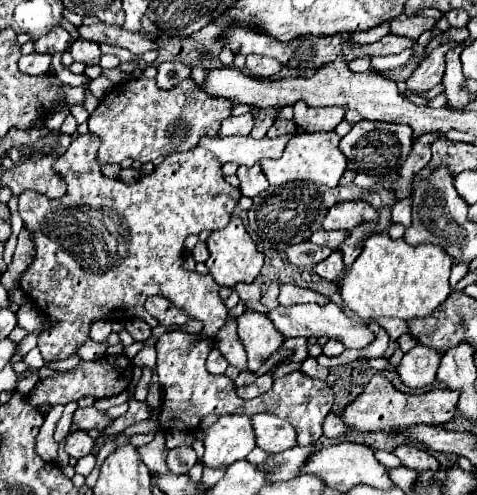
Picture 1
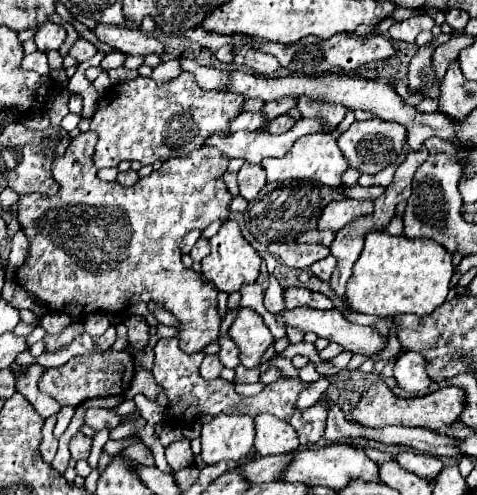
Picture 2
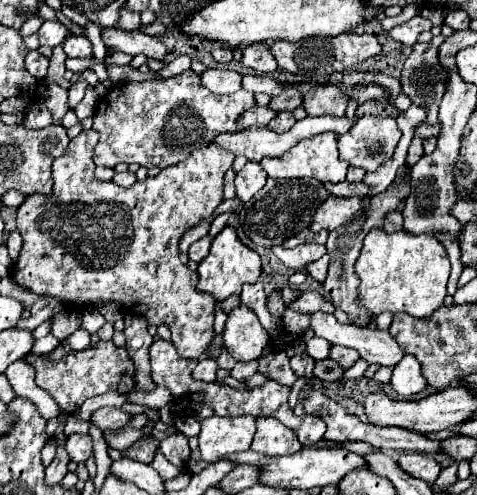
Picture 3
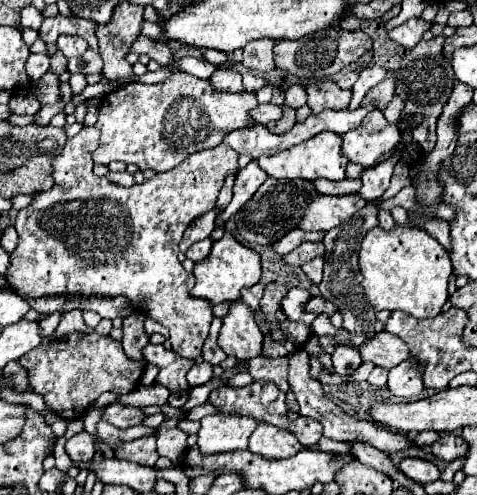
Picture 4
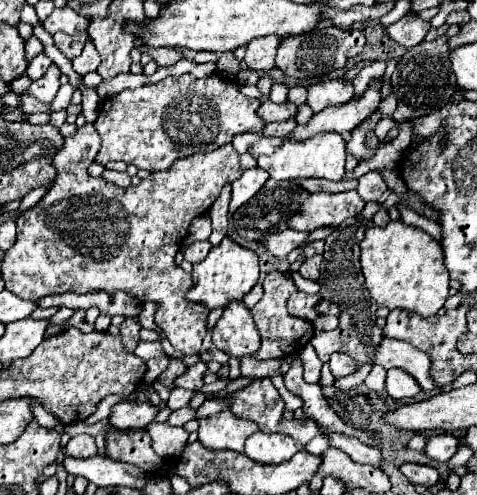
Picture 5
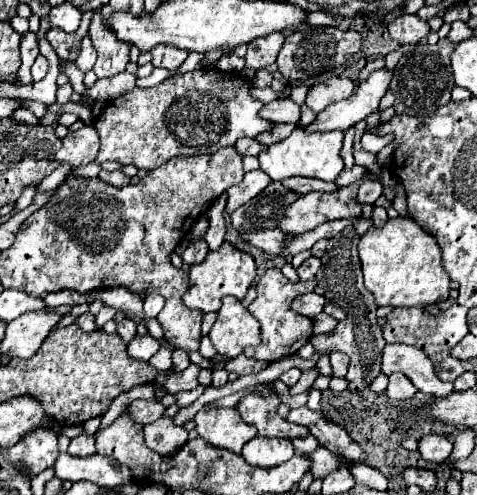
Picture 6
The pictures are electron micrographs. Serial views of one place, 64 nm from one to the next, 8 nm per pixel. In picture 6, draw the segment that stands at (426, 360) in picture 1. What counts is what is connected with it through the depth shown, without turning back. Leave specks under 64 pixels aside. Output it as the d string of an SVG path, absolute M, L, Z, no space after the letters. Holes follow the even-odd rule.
M392 372L390 376L388 376L388 388L386 388L386 394L390 396L390 398L394 398L394 400L406 400L406 398L412 398L418 390L416 390L416 386L414 384L410 384L410 380L404 376L404 374L400 374L400 372Z

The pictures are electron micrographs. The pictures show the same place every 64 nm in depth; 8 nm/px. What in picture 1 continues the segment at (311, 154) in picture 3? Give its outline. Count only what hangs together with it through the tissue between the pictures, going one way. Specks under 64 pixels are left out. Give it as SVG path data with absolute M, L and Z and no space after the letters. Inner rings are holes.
M314 132L314 134L296 134L284 148L284 154L278 160L262 160L260 166L270 184L280 186L296 180L312 180L328 188L336 188L338 180L346 170L346 156L338 148L340 136L336 132Z

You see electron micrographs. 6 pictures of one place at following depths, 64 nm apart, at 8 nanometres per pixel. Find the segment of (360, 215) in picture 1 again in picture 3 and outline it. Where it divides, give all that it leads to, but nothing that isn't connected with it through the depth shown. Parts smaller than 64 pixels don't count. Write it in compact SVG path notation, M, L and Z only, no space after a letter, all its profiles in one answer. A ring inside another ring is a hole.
M330 196L316 212L316 216L312 218L310 230L312 232L320 232L320 230L334 230L338 226L342 226L344 222L348 222L348 218L352 218L356 212L366 208L366 200L364 198L338 198L338 196Z

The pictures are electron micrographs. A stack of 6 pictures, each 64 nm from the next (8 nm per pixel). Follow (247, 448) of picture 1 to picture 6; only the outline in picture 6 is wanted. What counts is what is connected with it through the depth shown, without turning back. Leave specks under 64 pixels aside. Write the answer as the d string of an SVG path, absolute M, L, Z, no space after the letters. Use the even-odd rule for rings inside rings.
M202 408L194 422L200 438L216 448L226 448L236 454L242 452L244 442L258 434L256 426L246 424L236 408Z

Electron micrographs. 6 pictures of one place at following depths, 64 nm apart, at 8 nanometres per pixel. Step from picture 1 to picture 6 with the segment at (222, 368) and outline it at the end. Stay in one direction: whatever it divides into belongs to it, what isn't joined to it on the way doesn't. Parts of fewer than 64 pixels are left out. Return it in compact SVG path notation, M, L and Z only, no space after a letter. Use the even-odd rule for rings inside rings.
M190 364L186 370L172 374L166 380L166 392L168 394L176 394L180 390L194 390L198 386L198 374L200 374L200 366L198 364Z

